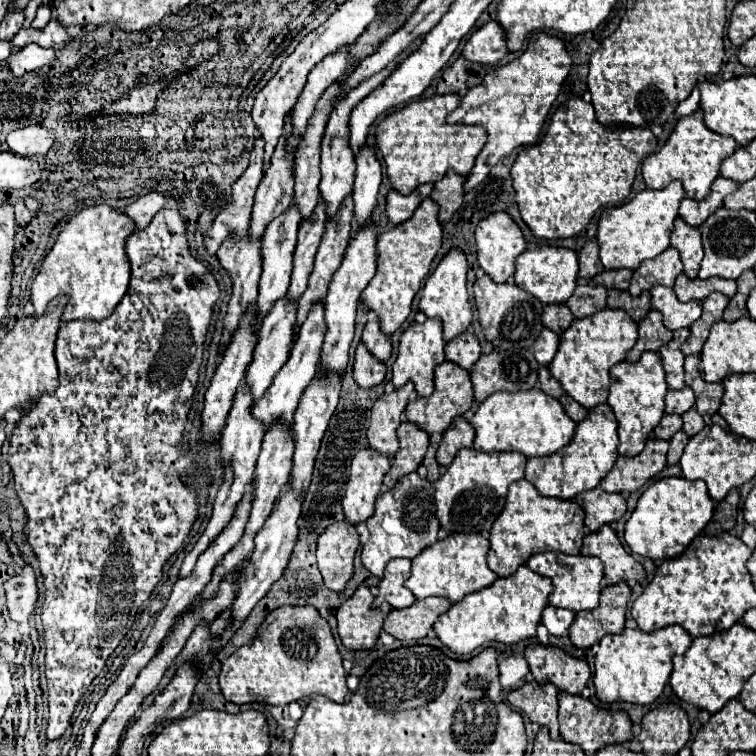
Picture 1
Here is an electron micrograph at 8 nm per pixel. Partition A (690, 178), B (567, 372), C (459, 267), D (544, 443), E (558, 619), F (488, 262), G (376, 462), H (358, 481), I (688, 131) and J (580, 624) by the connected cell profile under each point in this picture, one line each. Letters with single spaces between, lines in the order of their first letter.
A I
B
C
D
E
F
G H
J

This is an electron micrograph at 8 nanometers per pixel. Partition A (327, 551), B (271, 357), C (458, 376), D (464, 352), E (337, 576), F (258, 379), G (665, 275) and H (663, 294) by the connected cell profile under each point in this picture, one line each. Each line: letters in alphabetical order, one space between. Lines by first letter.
A E
B F
C
D
G
H

